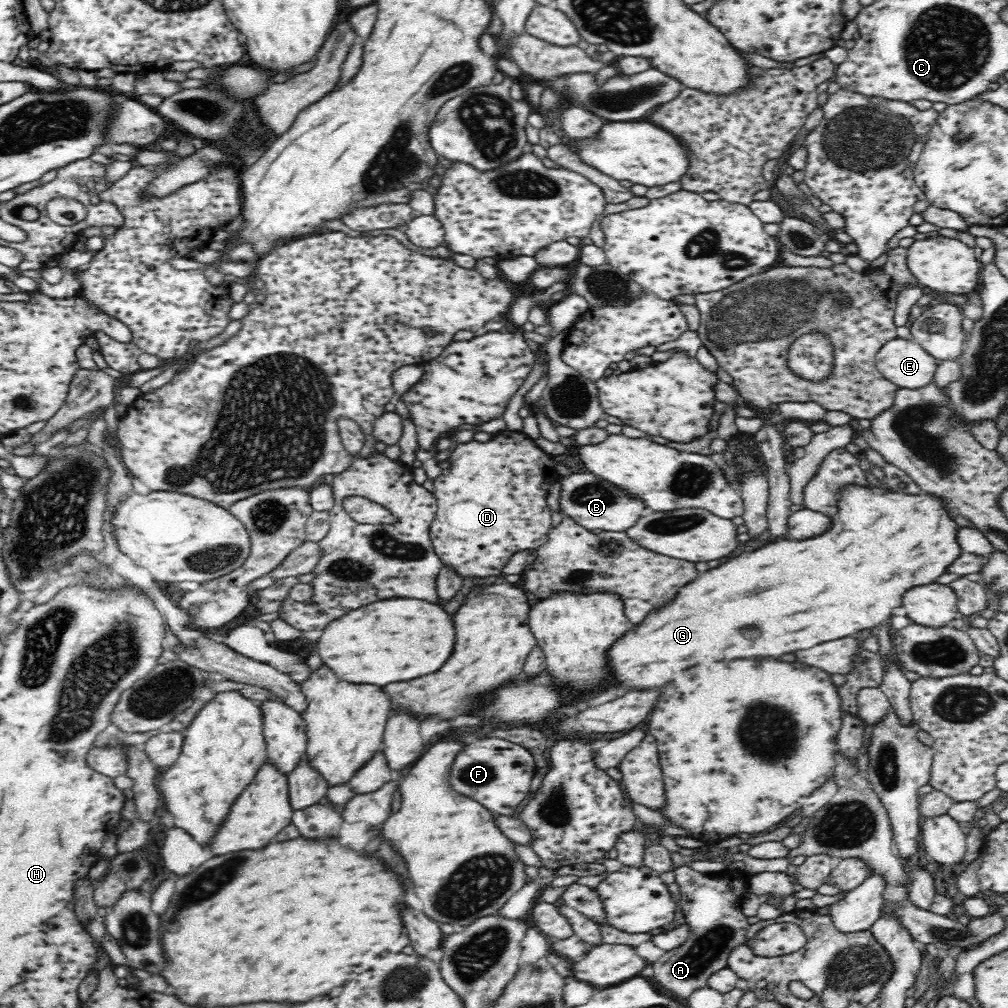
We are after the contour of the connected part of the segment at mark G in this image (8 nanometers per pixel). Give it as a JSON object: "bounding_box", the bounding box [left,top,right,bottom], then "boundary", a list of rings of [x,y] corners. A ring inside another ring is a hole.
{"bounding_box":[608,485,962,692],"boundary":[[[848,485],[840,495],[840,510],[836,514],[836,518],[832,520],[832,528],[818,536],[818,538],[808,538],[808,540],[780,540],[780,542],[772,542],[756,552],[744,552],[728,562],[724,562],[718,568],[712,568],[704,574],[700,574],[694,582],[690,582],[688,586],[680,588],[676,598],[664,606],[660,606],[658,610],[652,610],[644,622],[640,622],[640,626],[636,626],[634,630],[630,630],[630,634],[624,634],[620,640],[616,640],[616,646],[612,646],[608,650],[608,668],[610,668],[610,690],[618,692],[618,690],[628,690],[632,686],[638,690],[652,690],[652,688],[660,688],[666,686],[670,682],[670,676],[678,674],[678,670],[686,670],[686,668],[694,668],[694,666],[702,666],[702,668],[712,668],[720,662],[734,660],[734,658],[756,658],[756,656],[782,656],[782,654],[790,654],[794,650],[806,650],[811,646],[819,645],[820,642],[828,642],[834,639],[844,638],[848,636],[856,636],[864,630],[869,630],[880,625],[880,622],[890,619],[893,615],[890,610],[902,607],[902,596],[906,590],[915,587],[925,586],[936,583],[936,579],[950,567],[950,564],[960,557],[962,552],[958,541],[956,541],[956,528],[958,525],[950,520],[950,516],[946,512],[942,512],[946,508],[946,504],[936,498],[936,496],[910,496],[910,494],[900,494],[900,492],[888,492],[888,494],[876,494],[872,492],[872,487],[864,487],[860,485]],[[686,656],[694,656],[694,662],[682,662]]]}

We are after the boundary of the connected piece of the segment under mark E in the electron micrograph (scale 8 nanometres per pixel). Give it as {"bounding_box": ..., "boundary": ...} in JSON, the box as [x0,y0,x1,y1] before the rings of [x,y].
{"bounding_box":[875,337,940,390],"boundary":[[[898,337],[880,348],[875,363],[884,378],[894,385],[914,390],[932,382],[940,362],[916,341]]]}

